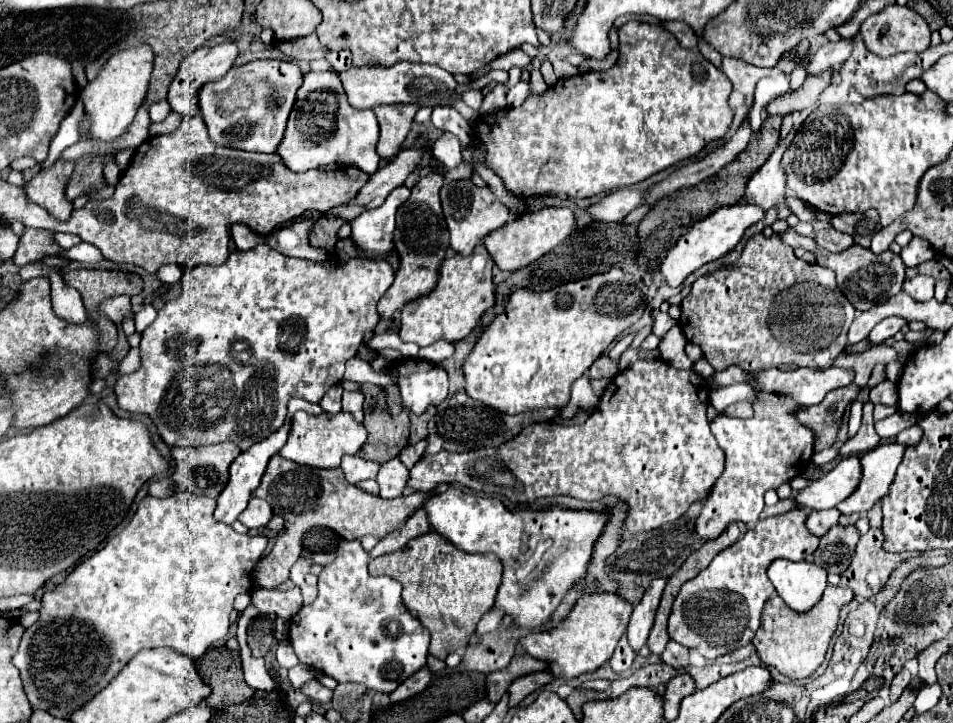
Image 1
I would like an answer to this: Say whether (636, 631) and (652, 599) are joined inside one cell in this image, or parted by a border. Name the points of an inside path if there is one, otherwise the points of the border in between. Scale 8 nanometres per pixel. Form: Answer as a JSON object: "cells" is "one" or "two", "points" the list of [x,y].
{"cells":"one","points":[[640,613]]}

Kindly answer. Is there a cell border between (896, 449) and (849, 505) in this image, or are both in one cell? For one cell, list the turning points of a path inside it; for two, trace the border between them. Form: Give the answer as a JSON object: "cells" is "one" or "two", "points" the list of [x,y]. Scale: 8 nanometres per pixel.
{"cells":"one","points":[[876,479]]}

